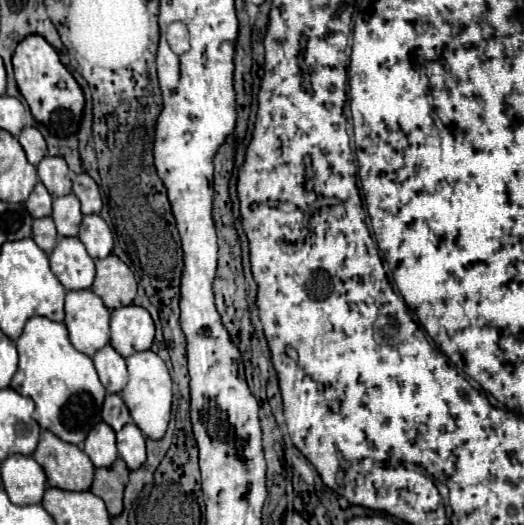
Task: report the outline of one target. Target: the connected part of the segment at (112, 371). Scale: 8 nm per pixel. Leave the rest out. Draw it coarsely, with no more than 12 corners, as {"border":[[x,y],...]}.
{"border":[[110,345],[94,357],[100,383],[120,393],[128,381],[126,361]]}

